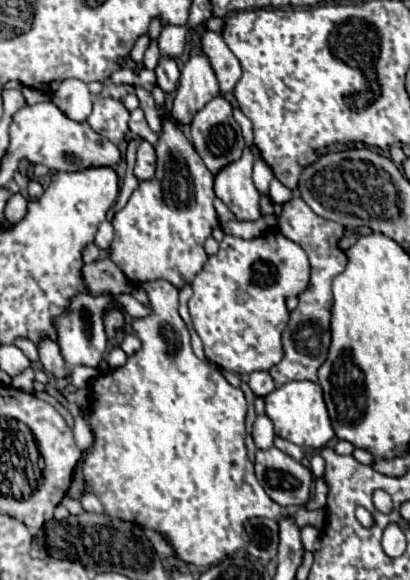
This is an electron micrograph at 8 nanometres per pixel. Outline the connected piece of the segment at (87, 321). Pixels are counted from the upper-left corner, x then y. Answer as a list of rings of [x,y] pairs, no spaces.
[[[76,293],[70,299],[66,311],[54,319],[54,329],[58,333],[60,353],[62,353],[62,357],[68,365],[72,365],[72,367],[76,367],[76,365],[98,367],[98,363],[100,363],[100,359],[102,359],[102,355],[108,347],[108,337],[106,337],[106,329],[104,329],[104,323],[102,323],[102,313],[104,313],[106,305],[110,305],[110,303],[120,305],[132,317],[146,317],[150,313],[150,309],[144,307],[138,299],[134,299],[130,293],[122,293],[122,295]]]

